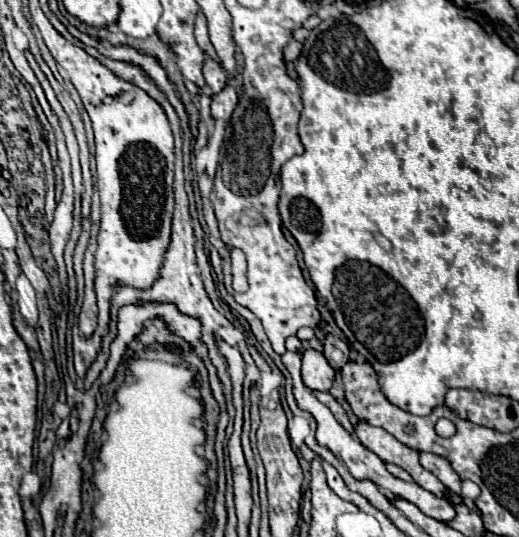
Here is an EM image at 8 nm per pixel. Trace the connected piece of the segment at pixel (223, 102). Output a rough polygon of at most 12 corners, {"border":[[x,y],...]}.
{"border":[[228,84],[212,96],[212,118],[230,120],[240,86]]}

